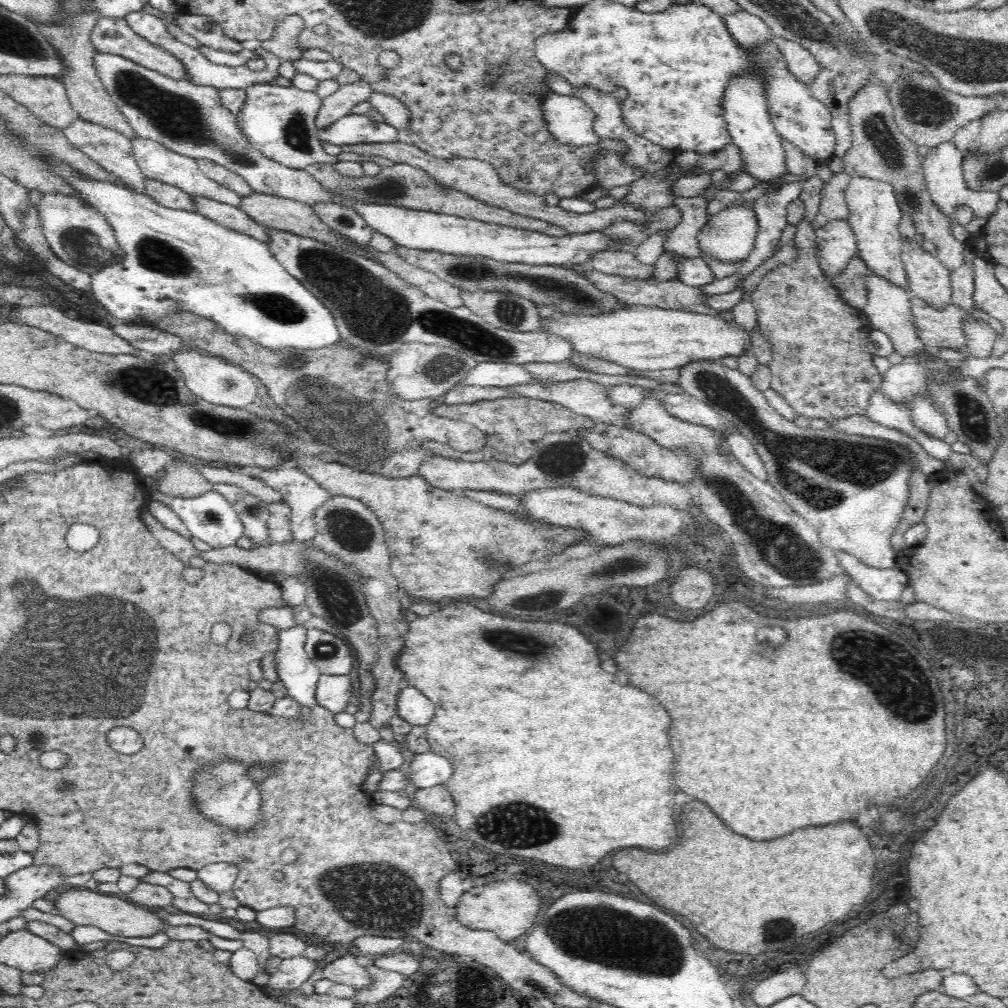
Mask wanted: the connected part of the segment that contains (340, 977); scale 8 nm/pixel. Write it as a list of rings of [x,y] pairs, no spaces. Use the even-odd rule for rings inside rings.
[[[342,956],[329,962],[323,970],[323,976],[330,981],[346,984],[356,991],[362,991],[373,984],[373,978],[356,962],[354,956]]]

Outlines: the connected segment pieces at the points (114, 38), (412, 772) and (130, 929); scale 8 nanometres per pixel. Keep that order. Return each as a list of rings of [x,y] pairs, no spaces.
[[[100,18],[91,33],[91,44],[96,50],[100,50],[105,54],[128,58],[128,60],[136,62],[140,66],[148,67],[150,70],[160,72],[160,74],[167,75],[169,78],[174,78],[175,80],[189,78],[186,67],[178,58],[175,58],[170,52],[151,44],[148,40],[132,31],[125,18]]]
[[[430,750],[422,754],[414,754],[412,762],[407,762],[406,773],[411,789],[430,788],[450,779],[453,766],[448,758]]]
[[[78,888],[62,893],[54,902],[52,911],[75,926],[96,926],[108,934],[121,936],[151,936],[159,930],[165,930],[166,922],[148,911],[145,906],[128,901],[116,895],[100,894],[91,888]]]

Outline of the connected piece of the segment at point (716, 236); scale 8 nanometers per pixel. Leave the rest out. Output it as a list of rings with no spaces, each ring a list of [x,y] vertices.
[[[728,207],[715,215],[709,216],[708,222],[698,232],[700,256],[708,255],[720,261],[744,261],[754,248],[758,230],[758,219],[753,208]]]

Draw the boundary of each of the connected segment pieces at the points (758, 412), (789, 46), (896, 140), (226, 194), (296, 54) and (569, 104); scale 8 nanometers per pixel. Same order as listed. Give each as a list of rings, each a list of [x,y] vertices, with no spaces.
[[[692,361],[689,363],[684,363],[684,366],[679,366],[679,384],[686,393],[692,395],[694,398],[701,400],[704,404],[710,406],[710,408],[716,409],[720,415],[724,418],[732,421],[734,426],[736,426],[738,432],[742,433],[748,440],[754,445],[756,452],[760,455],[761,461],[764,463],[766,472],[768,473],[768,482],[776,487],[776,490],[780,492],[784,501],[794,509],[800,517],[804,518],[805,521],[812,527],[819,530],[820,538],[822,542],[830,547],[833,551],[841,550],[847,552],[847,554],[852,554],[855,558],[858,558],[860,562],[872,566],[872,568],[894,568],[896,567],[896,560],[898,554],[894,552],[891,545],[891,536],[894,534],[895,528],[901,522],[903,518],[904,508],[909,500],[910,487],[908,487],[908,482],[910,476],[912,476],[912,470],[914,466],[916,468],[923,467],[927,470],[943,468],[944,462],[941,460],[932,458],[922,447],[918,444],[918,441],[910,438],[908,434],[902,433],[896,429],[888,428],[876,424],[872,421],[871,417],[866,415],[854,415],[849,417],[844,417],[841,419],[829,421],[829,429],[810,429],[801,423],[794,423],[788,421],[785,417],[782,417],[764,397],[764,393],[756,387],[752,382],[751,377],[746,374],[742,374],[738,369],[732,369],[721,361]]]
[[[787,39],[781,40],[778,49],[784,55],[784,61],[792,77],[804,85],[812,85],[820,73],[820,64],[815,57],[800,44]]]
[[[867,83],[848,102],[848,115],[852,127],[852,148],[844,154],[843,171],[853,177],[868,177],[887,182],[899,196],[901,214],[912,219],[915,229],[923,238],[936,246],[935,257],[950,271],[964,262],[965,243],[954,238],[950,225],[954,219],[946,216],[935,205],[927,189],[923,171],[923,150],[920,149],[900,130],[895,121],[894,107],[882,83]]]
[[[136,136],[131,138],[131,142],[135,160],[147,178],[177,186],[177,188],[191,194],[193,197],[203,196],[204,198],[213,198],[216,202],[223,202],[230,206],[239,206],[241,196],[228,187],[222,186],[219,182],[214,182],[214,180],[208,178],[200,170],[199,164],[194,159],[177,154],[165,148],[160,142],[147,138]]]
[[[288,16],[278,24],[275,36],[271,40],[262,41],[261,48],[279,57],[281,60],[296,61],[303,58],[298,38],[304,30],[302,16]]]
[[[552,92],[541,107],[547,129],[558,142],[571,146],[600,145],[600,137],[593,129],[596,115],[580,98]]]

